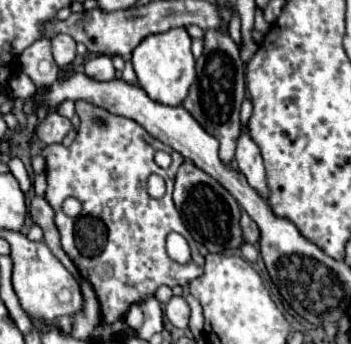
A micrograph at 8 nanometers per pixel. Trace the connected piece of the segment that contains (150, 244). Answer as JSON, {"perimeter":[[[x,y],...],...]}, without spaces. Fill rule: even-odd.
{"perimeter":[[[77,102],[77,114],[81,126],[75,142],[69,148],[51,144],[41,150],[47,164],[45,200],[55,210],[55,226],[61,234],[63,250],[75,262],[81,276],[93,284],[101,302],[103,322],[115,322],[125,316],[133,302],[143,302],[153,296],[161,284],[171,288],[185,286],[201,276],[203,256],[171,198],[175,174],[183,164],[183,158],[129,118],[109,114],[89,102]],[[93,118],[103,118],[107,126],[97,126]],[[159,150],[173,158],[169,168],[157,166],[155,152]],[[151,174],[159,174],[167,182],[167,192],[159,200],[147,194],[147,178]],[[69,196],[77,198],[83,206],[77,220],[65,216],[61,210],[63,200]],[[169,232],[179,232],[187,238],[193,252],[193,262],[189,266],[181,266],[167,256],[165,238]]]}

